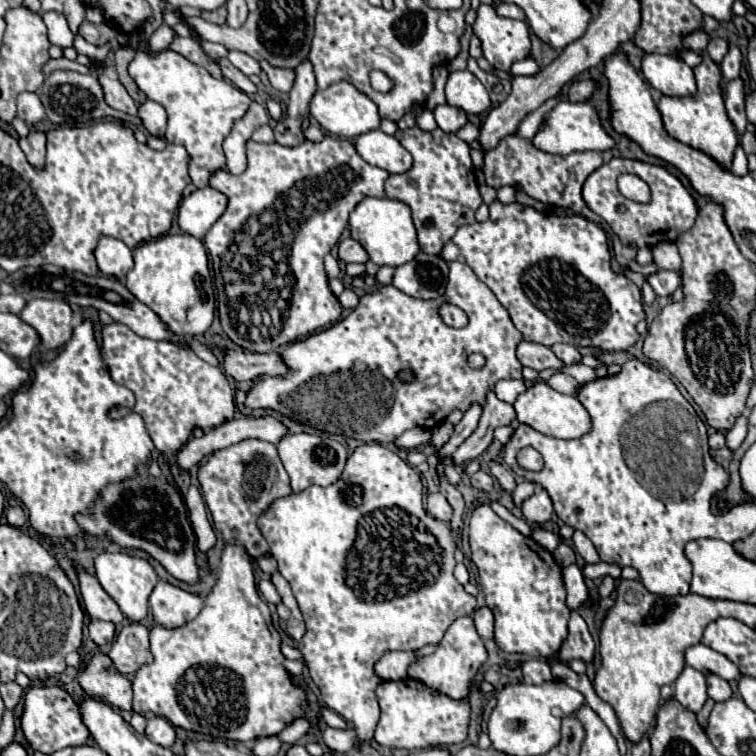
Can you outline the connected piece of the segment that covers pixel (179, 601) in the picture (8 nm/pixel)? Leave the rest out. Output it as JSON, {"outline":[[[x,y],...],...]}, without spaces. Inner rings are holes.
{"outline":[[[160,580],[150,596],[150,612],[154,614],[154,620],[168,628],[178,628],[196,618],[202,606],[202,596],[186,592],[166,580]]]}

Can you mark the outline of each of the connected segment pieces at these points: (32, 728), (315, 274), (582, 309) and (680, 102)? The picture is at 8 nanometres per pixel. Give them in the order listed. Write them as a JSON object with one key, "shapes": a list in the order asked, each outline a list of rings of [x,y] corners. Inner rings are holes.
{"shapes":[[[[34,684],[28,688],[22,702],[20,728],[28,748],[44,754],[52,754],[68,746],[82,746],[90,736],[86,724],[82,722],[78,702],[64,688],[58,688],[54,684]]],[[[324,136],[324,140],[318,144],[306,140],[300,146],[282,146],[278,142],[260,144],[260,142],[248,140],[246,142],[246,160],[248,160],[248,166],[238,176],[230,174],[228,170],[222,170],[222,168],[214,170],[210,174],[210,186],[214,190],[220,190],[222,194],[226,194],[228,206],[226,206],[226,212],[216,220],[216,224],[206,232],[204,246],[212,258],[214,284],[216,284],[216,294],[218,294],[218,314],[220,314],[220,324],[222,324],[222,330],[226,332],[226,336],[236,346],[242,346],[244,350],[250,350],[250,352],[276,352],[276,350],[280,350],[280,346],[302,340],[302,338],[310,336],[312,332],[316,332],[318,328],[332,326],[342,316],[342,306],[328,286],[328,278],[326,278],[326,270],[324,270],[324,256],[334,248],[334,244],[342,236],[344,228],[348,226],[348,214],[356,208],[356,204],[360,200],[364,200],[366,196],[376,196],[376,198],[384,196],[384,182],[388,178],[388,172],[364,162],[362,156],[356,152],[352,140],[334,138],[334,136]]],[[[498,200],[490,206],[490,218],[482,224],[466,224],[462,228],[458,228],[458,232],[444,244],[440,258],[444,262],[464,262],[468,264],[474,274],[496,294],[496,298],[502,302],[502,306],[510,312],[510,318],[514,322],[514,326],[522,332],[524,340],[528,342],[538,342],[538,344],[606,344],[608,352],[616,352],[616,350],[626,350],[630,346],[636,344],[638,340],[638,332],[636,332],[636,322],[644,318],[644,306],[642,306],[642,292],[638,290],[638,286],[634,282],[630,282],[626,276],[622,274],[614,274],[610,270],[610,250],[608,250],[608,238],[604,234],[604,230],[600,226],[596,226],[594,222],[582,218],[582,216],[550,216],[550,214],[542,214],[536,212],[534,208],[526,206],[522,208],[520,204],[512,202],[512,204],[500,204]]],[[[694,32],[694,34],[684,38],[686,48],[704,54],[702,64],[698,64],[694,68],[698,92],[694,96],[688,96],[688,98],[662,96],[662,100],[658,104],[658,110],[662,114],[664,130],[672,138],[676,138],[678,142],[682,142],[682,144],[686,144],[690,148],[696,148],[696,150],[708,154],[712,160],[722,164],[722,168],[730,168],[734,150],[738,146],[738,136],[736,136],[736,130],[734,130],[734,126],[732,126],[732,122],[730,122],[730,118],[726,114],[726,108],[724,108],[724,96],[722,96],[722,90],[720,90],[720,78],[722,78],[720,66],[714,64],[710,60],[710,56],[706,54],[708,40],[710,40],[710,36],[706,32]]]]}

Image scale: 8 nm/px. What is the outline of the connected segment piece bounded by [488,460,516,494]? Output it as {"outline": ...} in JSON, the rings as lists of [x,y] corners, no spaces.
{"outline":[[[492,460],[488,466],[490,466],[492,476],[494,476],[494,478],[500,482],[502,490],[504,490],[506,494],[514,494],[516,482],[514,482],[514,474],[510,472],[510,468],[506,468],[502,462],[496,462],[496,460]]]}

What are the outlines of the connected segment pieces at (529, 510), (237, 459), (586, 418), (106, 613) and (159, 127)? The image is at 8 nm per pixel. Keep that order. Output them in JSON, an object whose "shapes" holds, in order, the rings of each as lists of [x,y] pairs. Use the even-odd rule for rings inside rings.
{"shapes":[[[[542,488],[536,490],[534,496],[528,498],[528,500],[524,502],[524,506],[522,506],[524,518],[526,518],[530,524],[534,524],[534,526],[542,526],[544,522],[548,522],[550,516],[552,516],[552,512],[554,512],[552,500],[550,500],[548,492],[542,490]]],[[[248,438],[228,448],[216,450],[208,464],[200,466],[198,478],[214,518],[214,528],[222,534],[226,544],[242,546],[250,558],[268,554],[268,542],[260,534],[256,520],[274,500],[292,494],[290,480],[278,458],[276,446],[264,440]]],[[[536,382],[532,384],[522,396],[518,396],[518,400],[514,402],[518,420],[522,424],[532,426],[534,430],[552,436],[552,438],[562,438],[562,440],[574,440],[580,438],[584,434],[590,432],[592,422],[590,422],[590,414],[586,412],[586,408],[578,402],[576,396],[570,394],[560,394],[554,388],[550,388],[546,382]]],[[[76,568],[78,580],[80,580],[80,592],[86,604],[86,610],[90,618],[94,620],[108,620],[108,622],[122,622],[124,614],[118,608],[118,604],[106,594],[106,590],[100,586],[96,576],[90,576],[84,568]]],[[[148,100],[144,108],[138,110],[138,116],[144,122],[144,128],[152,134],[152,136],[164,136],[166,132],[166,122],[168,122],[168,114],[162,108],[162,104]]]]}

